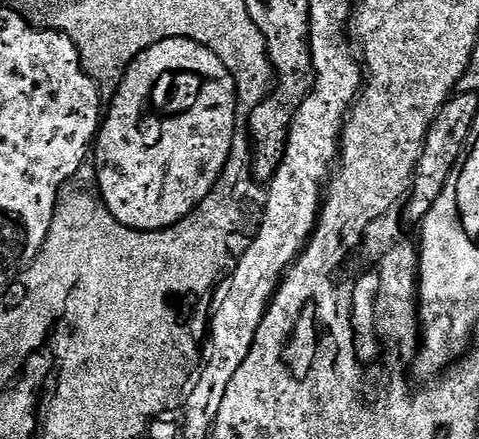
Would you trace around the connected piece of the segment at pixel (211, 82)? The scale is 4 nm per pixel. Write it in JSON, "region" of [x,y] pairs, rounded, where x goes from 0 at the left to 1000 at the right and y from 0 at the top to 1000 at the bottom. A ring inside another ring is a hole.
{"region":[[[351,87],[342,96],[326,96],[317,105],[309,105],[309,114],[294,118],[271,144],[271,155],[259,169],[246,207],[238,212],[219,248],[217,271],[211,276],[200,312],[200,355],[205,346],[200,408],[205,435],[213,440],[213,456],[225,469],[225,478],[253,510],[292,528],[336,528],[340,519],[374,510],[438,440],[443,424],[463,394],[463,380],[476,369],[484,342],[484,314],[499,289],[497,253],[501,253],[497,198],[489,173],[449,118],[434,114],[422,100],[411,100],[407,91],[386,91],[384,87]]]}

